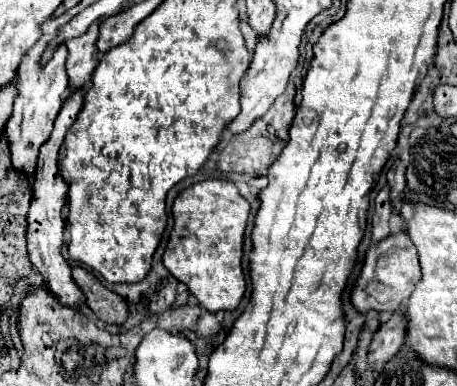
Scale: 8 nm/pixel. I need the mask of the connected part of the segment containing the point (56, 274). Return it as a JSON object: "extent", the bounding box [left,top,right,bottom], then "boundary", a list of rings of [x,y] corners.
{"extent":[27,89,85,305],"boundary":[[[85,89],[83,93],[71,93],[63,105],[61,111],[55,119],[55,129],[51,133],[51,137],[45,141],[45,145],[41,147],[39,153],[39,161],[37,161],[37,169],[33,175],[33,201],[31,201],[31,209],[27,213],[27,251],[29,251],[29,261],[33,263],[33,267],[41,273],[47,289],[63,303],[63,305],[77,305],[83,299],[83,293],[79,291],[79,287],[75,285],[73,277],[71,277],[71,265],[65,261],[65,257],[61,255],[61,243],[63,243],[63,231],[65,231],[65,219],[63,219],[63,205],[65,205],[65,197],[67,197],[67,183],[63,181],[63,177],[59,175],[57,169],[57,155],[59,155],[59,147],[65,139],[67,129],[75,123],[81,107],[83,107],[83,99],[85,99]]]}

